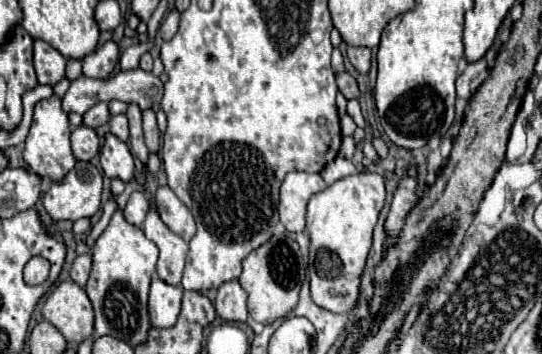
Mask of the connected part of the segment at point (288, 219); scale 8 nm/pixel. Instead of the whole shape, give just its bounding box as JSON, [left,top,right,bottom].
[279,172,327,232]

